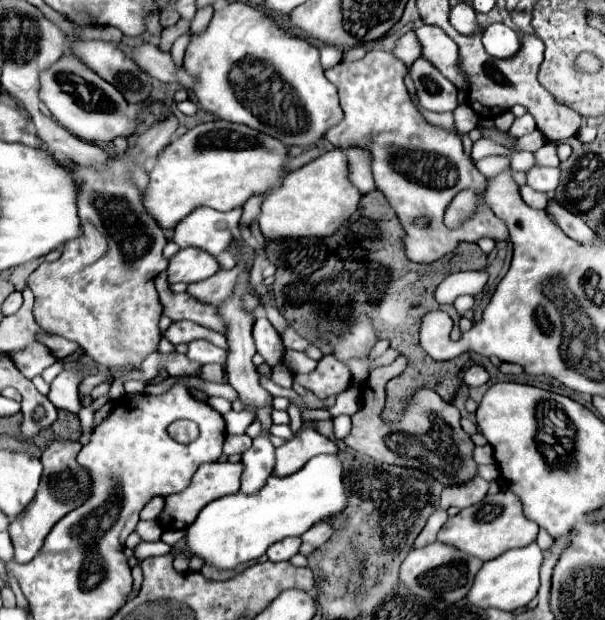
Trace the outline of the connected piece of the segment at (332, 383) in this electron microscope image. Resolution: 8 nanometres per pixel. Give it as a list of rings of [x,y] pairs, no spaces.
[[[323,356],[313,374],[295,374],[293,382],[301,384],[303,388],[311,390],[317,398],[325,400],[347,390],[353,380],[351,372],[343,362],[339,362],[335,356]]]

